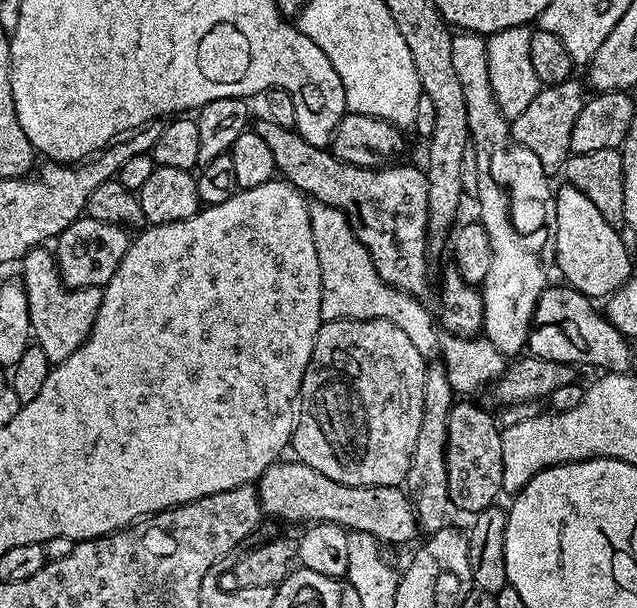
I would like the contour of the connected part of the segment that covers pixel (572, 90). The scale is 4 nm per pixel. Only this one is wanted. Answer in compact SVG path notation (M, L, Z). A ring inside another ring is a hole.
M571 77L563 84L542 88L535 96L535 100L531 100L531 104L527 104L524 112L519 112L519 116L512 119L511 122L512 141L518 146L531 148L531 152L535 152L535 156L539 156L539 164L543 164L543 172L550 176L560 175L565 169L565 161L571 156L569 149L571 144L571 128L575 128L575 120L578 119L579 112L587 101L586 87L584 85L581 87L577 81L576 77Z

